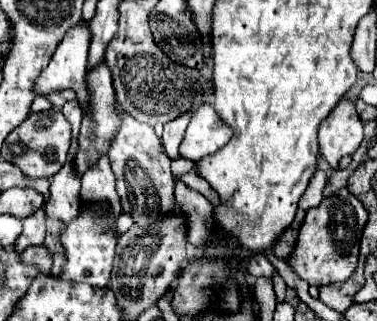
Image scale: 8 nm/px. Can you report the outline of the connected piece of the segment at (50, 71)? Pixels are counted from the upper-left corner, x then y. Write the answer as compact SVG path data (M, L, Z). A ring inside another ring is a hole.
M79 21L75 27L71 27L71 31L67 31L67 35L63 37L63 41L57 45L57 51L53 53L49 65L43 69L41 77L37 79L35 91L37 95L45 97L53 91L61 91L61 89L73 89L77 93L77 101L79 107L83 109L83 113L91 111L91 101L89 101L89 91L87 91L87 83L85 83L85 75L87 75L87 47L91 43L91 27L87 21Z

